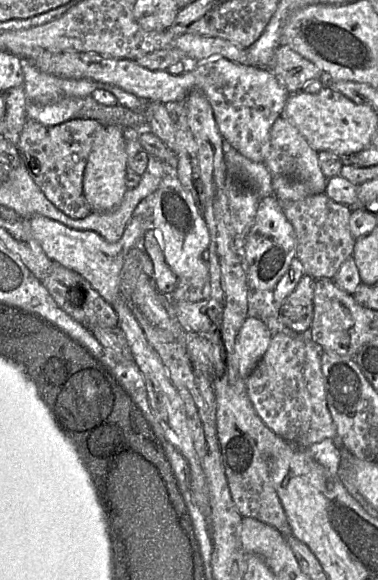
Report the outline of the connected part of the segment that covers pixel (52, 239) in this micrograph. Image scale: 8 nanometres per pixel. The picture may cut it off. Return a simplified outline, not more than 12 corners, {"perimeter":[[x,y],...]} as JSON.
{"perimeter":[[44,216],[29,221],[52,262],[82,275],[109,304],[124,299],[120,272],[143,247],[144,220],[131,217],[107,242]]}

